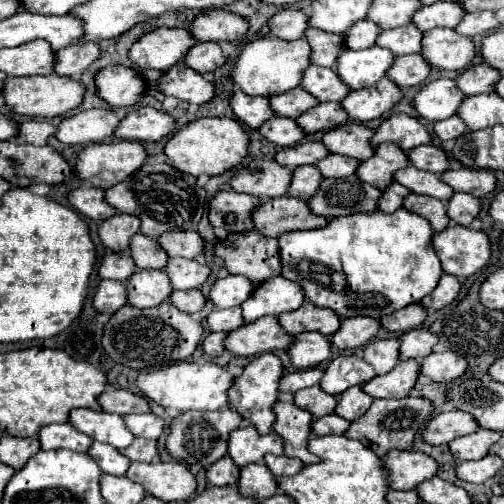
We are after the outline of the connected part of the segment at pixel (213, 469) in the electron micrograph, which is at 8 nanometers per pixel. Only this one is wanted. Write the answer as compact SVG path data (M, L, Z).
M222 456L218 462L206 468L206 482L212 486L228 486L238 482L238 466L230 456Z

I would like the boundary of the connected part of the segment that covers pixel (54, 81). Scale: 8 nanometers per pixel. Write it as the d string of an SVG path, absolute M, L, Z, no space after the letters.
M50 74L50 76L28 76L28 78L8 78L4 80L2 86L2 98L4 104L14 110L20 116L40 116L40 118L54 118L54 116L62 116L66 112L70 112L72 108L76 108L82 102L82 94L84 88L78 80L74 78L64 78L58 74Z

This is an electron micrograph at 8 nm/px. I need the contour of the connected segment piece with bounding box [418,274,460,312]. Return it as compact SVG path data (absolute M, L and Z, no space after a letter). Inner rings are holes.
M442 274L434 292L424 296L418 304L426 310L426 312L434 312L434 310L440 310L444 308L446 304L450 304L456 296L458 296L458 290L460 290L460 282L458 278L454 276L448 276L448 274Z

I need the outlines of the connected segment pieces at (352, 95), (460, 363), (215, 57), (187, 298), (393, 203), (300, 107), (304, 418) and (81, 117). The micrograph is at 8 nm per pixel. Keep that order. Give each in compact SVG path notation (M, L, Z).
M382 78L378 84L362 90L352 90L344 100L340 100L344 112L350 120L366 122L382 116L402 98L400 88L394 86L388 78Z
M432 352L424 358L420 366L420 374L430 378L432 382L450 382L458 378L466 370L466 360L454 352Z
M196 42L184 56L184 64L200 74L212 72L224 64L224 54L216 42Z
M174 290L170 294L170 304L180 308L182 312L186 314L192 314L192 312L198 312L204 308L204 296L200 290Z
M392 182L390 188L386 188L382 192L382 196L378 198L378 210L390 214L390 212L396 212L400 206L402 206L402 200L404 196L408 196L410 192L406 188L402 188L398 182Z
M292 88L278 96L270 96L268 100L270 100L270 108L276 116L286 116L292 120L296 116L300 116L302 112L306 112L308 108L318 104L318 100L314 100L314 96L310 96L302 88Z
M276 402L274 414L276 420L272 428L284 440L284 454L302 460L304 464L316 464L318 456L306 452L306 440L310 436L310 422L312 422L310 412L300 410L296 404Z
M92 108L64 118L58 126L56 138L64 144L94 144L110 136L118 126L118 118L104 108Z

